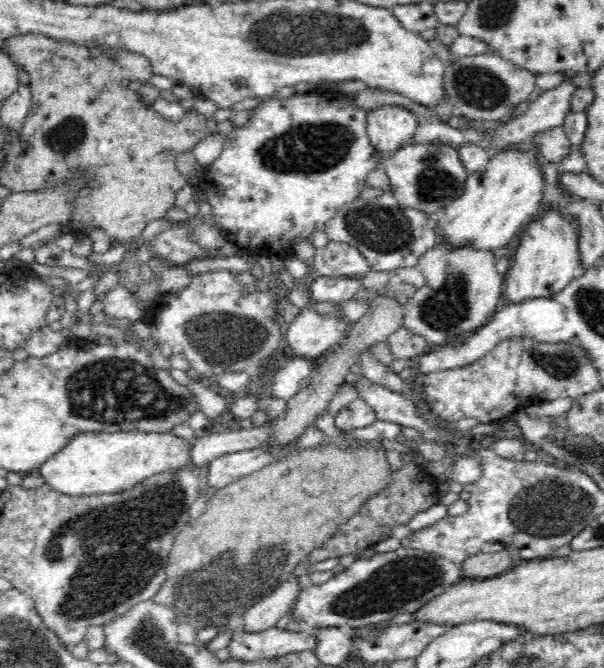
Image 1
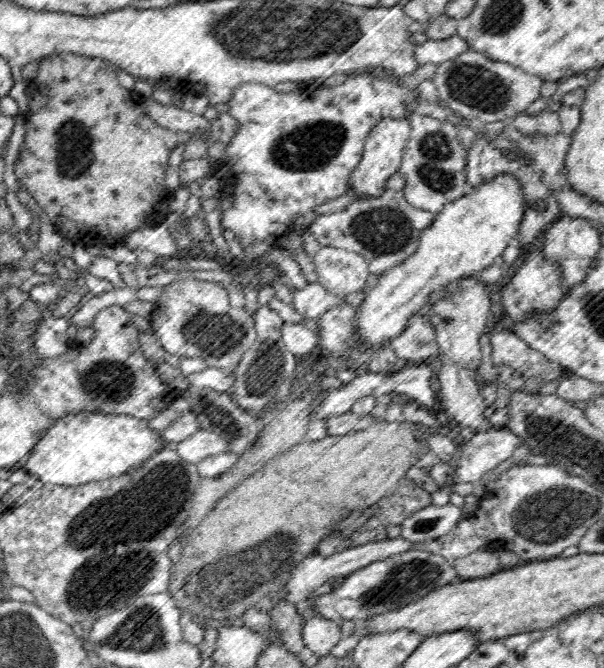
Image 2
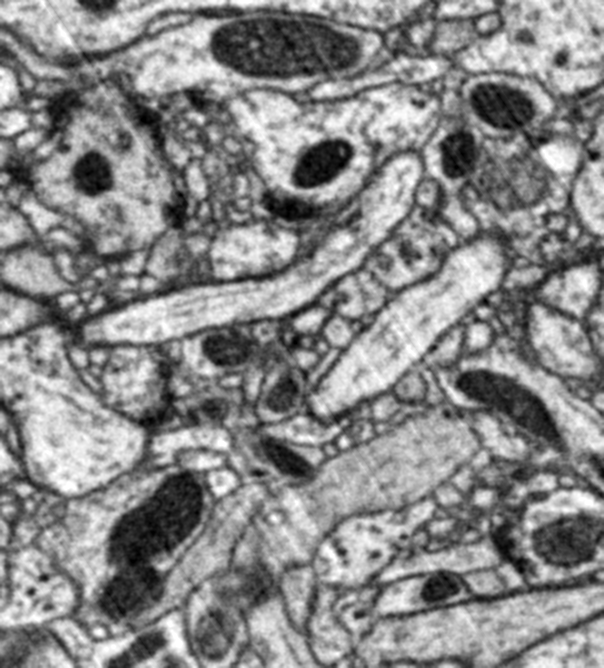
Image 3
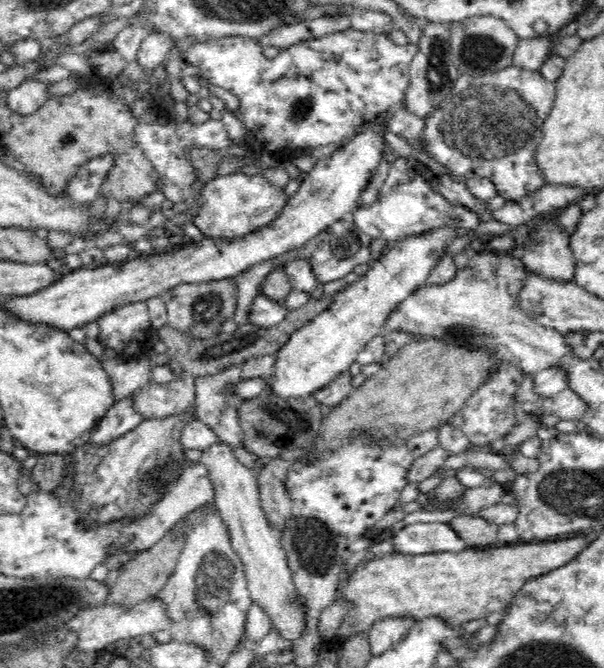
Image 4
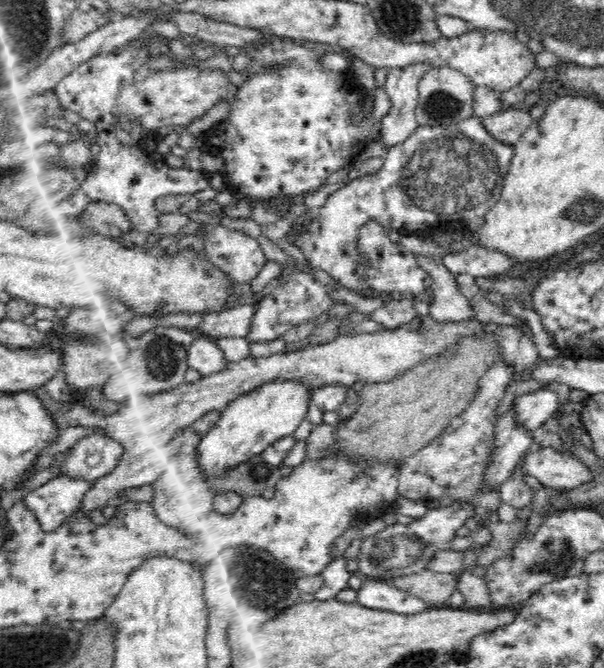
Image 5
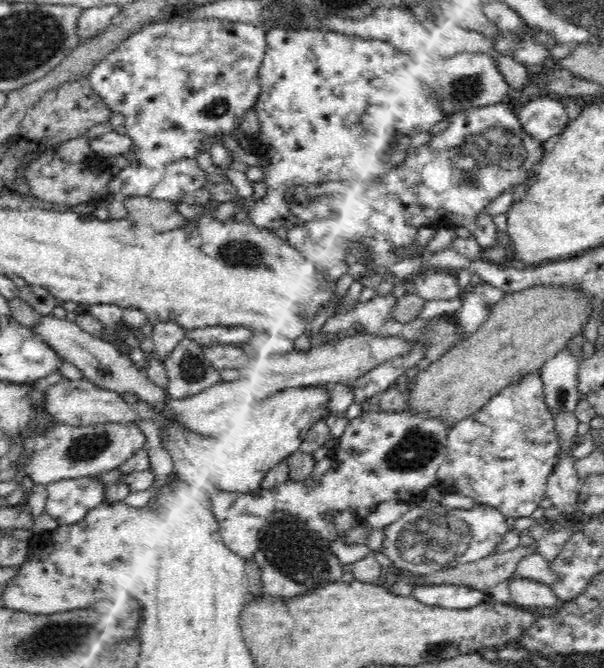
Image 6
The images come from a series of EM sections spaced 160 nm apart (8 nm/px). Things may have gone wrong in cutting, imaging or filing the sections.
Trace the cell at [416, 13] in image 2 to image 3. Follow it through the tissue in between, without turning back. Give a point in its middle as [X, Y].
[474, 3]

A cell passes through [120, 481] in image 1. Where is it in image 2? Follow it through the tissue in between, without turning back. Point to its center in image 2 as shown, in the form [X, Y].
[82, 448]

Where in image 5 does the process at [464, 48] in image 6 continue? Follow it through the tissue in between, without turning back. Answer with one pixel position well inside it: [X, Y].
[401, 85]

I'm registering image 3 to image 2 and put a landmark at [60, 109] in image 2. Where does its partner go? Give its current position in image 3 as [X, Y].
[77, 126]

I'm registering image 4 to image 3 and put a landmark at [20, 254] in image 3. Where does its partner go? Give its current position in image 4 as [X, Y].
[0, 219]

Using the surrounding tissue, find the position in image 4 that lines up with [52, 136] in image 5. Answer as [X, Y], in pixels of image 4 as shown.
[88, 92]

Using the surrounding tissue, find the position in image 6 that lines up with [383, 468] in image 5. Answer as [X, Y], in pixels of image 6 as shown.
[424, 455]

